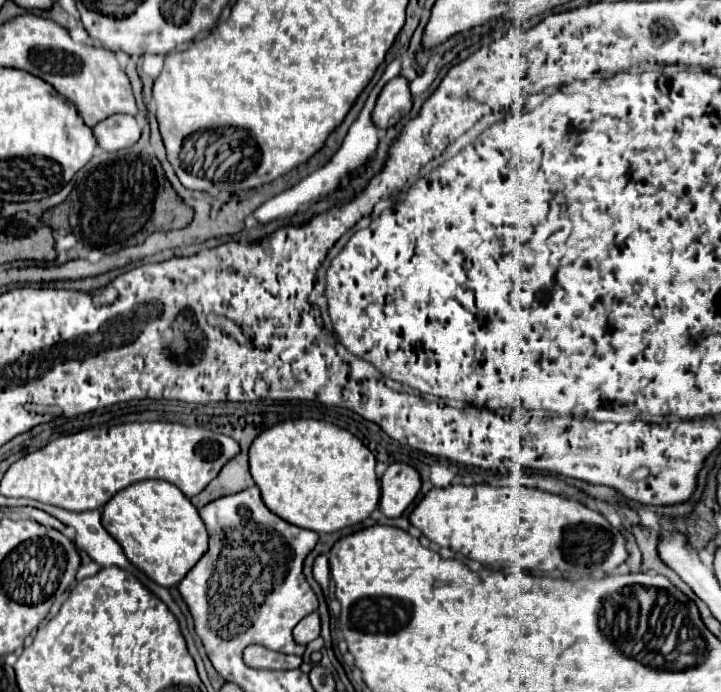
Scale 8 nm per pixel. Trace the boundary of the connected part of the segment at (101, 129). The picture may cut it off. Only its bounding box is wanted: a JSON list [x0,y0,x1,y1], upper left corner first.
[93,113,141,151]

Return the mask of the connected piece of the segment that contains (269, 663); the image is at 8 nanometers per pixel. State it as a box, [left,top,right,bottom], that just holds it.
[245,645,301,669]

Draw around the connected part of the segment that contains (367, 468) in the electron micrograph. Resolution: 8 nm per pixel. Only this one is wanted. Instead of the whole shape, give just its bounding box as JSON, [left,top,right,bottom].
[249,419,381,533]

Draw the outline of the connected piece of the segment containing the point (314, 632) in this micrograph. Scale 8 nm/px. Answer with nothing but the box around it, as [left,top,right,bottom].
[293,612,319,645]

